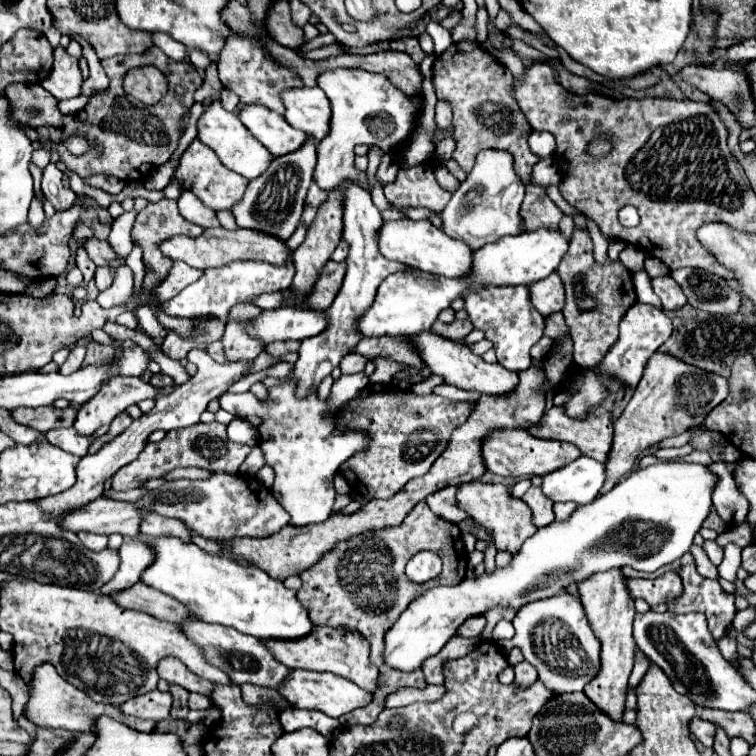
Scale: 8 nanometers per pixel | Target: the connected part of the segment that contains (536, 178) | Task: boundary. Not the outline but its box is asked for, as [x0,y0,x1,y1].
[532,158,562,188]

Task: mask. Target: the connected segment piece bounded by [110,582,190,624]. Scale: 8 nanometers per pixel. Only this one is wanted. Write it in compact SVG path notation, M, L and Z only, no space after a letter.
M136 582L134 586L126 588L126 590L118 590L112 592L110 598L120 604L122 608L132 608L132 610L140 610L146 614L152 614L158 620L166 620L166 622L182 622L186 616L190 616L188 608L180 602L176 602L172 596L162 594L156 588L144 586L142 582Z

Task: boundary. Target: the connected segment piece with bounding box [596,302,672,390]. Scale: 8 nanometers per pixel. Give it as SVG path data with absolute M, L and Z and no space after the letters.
M636 302L636 306L630 306L628 312L624 314L624 318L620 320L620 336L616 340L616 346L612 346L612 350L608 350L604 354L604 358L596 366L596 372L602 376L616 378L634 390L640 382L642 366L646 364L646 358L654 350L658 350L668 340L670 334L672 334L672 322L662 310L658 310L650 304Z

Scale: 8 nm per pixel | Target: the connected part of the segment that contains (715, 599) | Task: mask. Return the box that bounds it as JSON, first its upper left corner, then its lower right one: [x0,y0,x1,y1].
[622,554,736,638]

